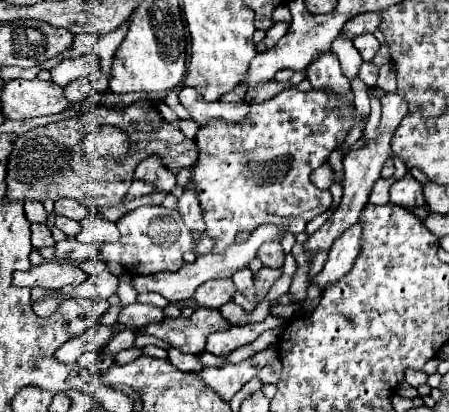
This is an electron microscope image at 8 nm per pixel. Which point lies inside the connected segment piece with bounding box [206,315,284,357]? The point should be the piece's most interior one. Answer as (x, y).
(221, 344)

